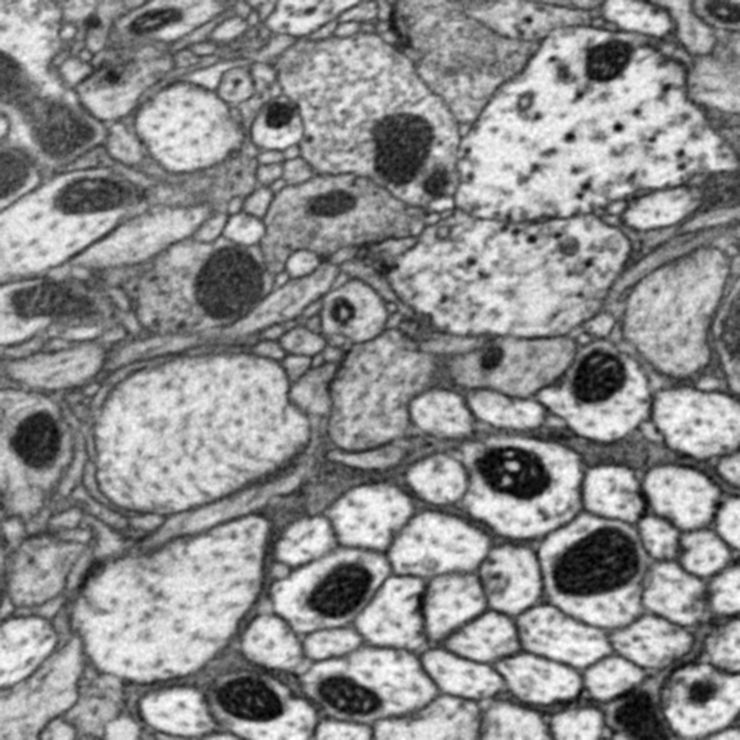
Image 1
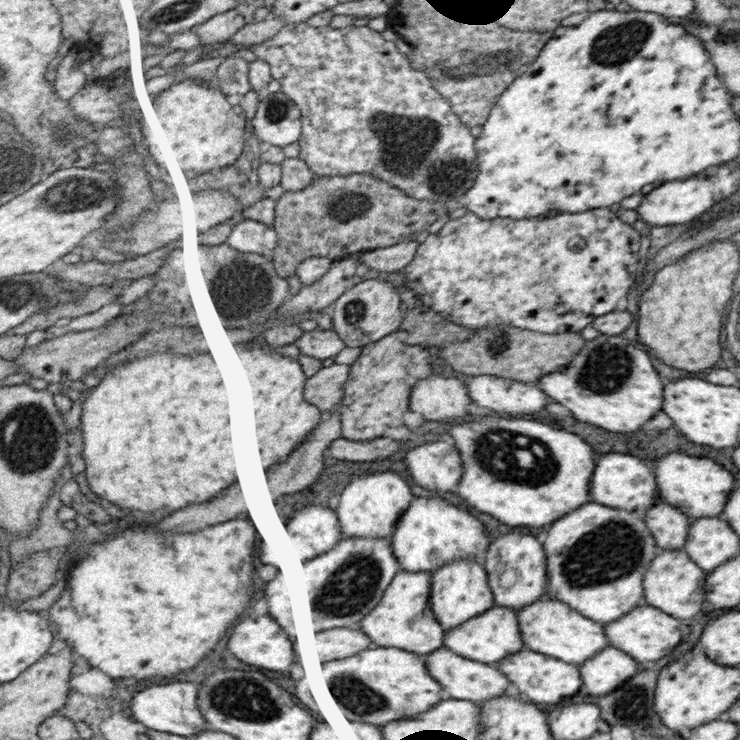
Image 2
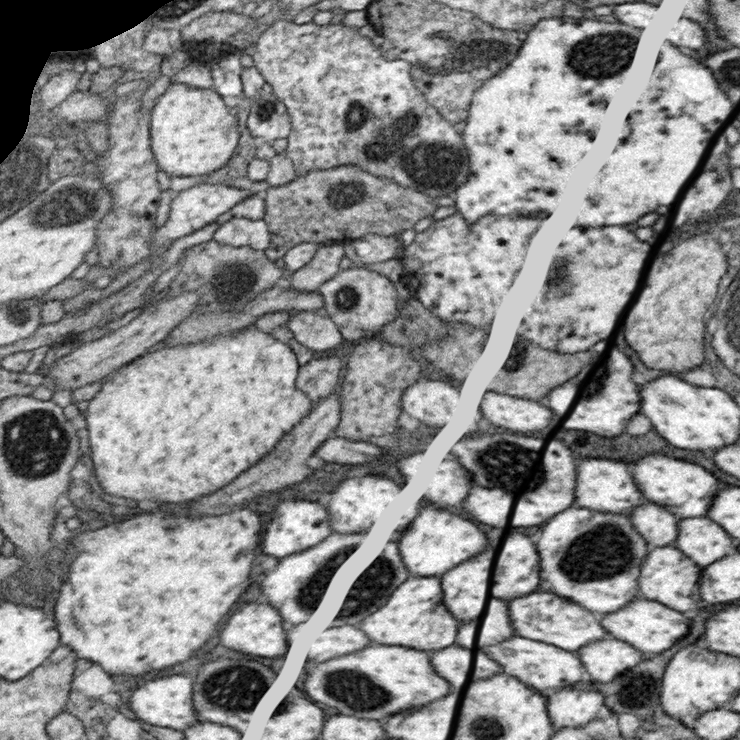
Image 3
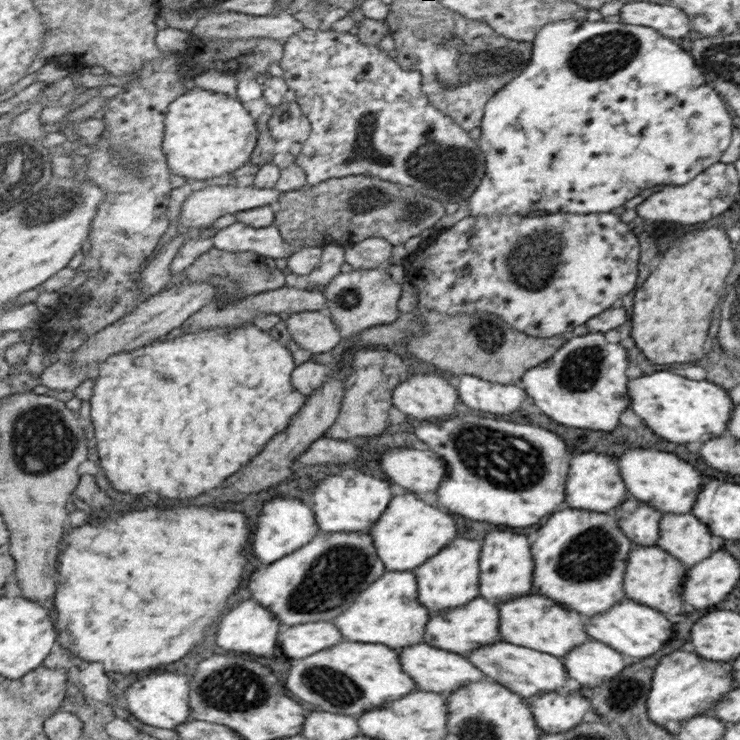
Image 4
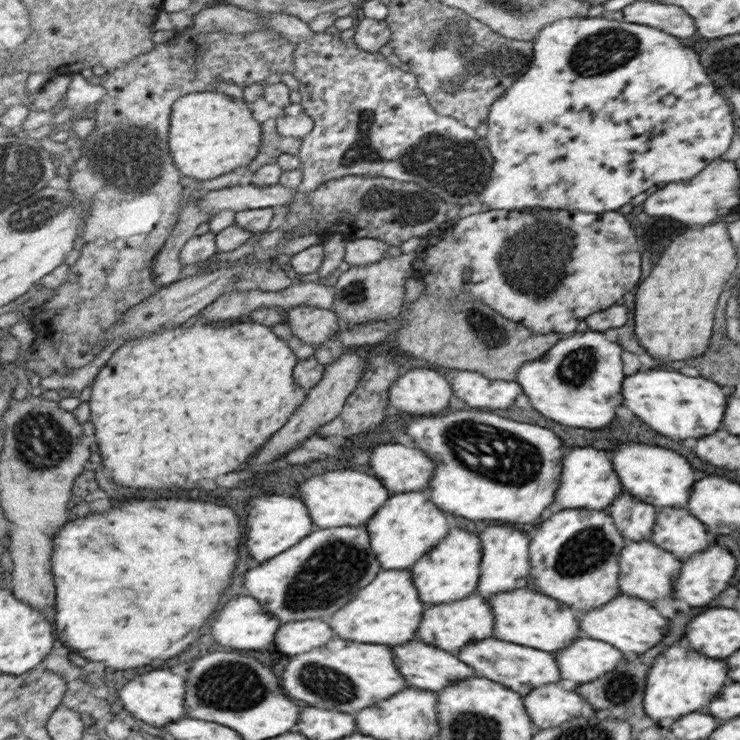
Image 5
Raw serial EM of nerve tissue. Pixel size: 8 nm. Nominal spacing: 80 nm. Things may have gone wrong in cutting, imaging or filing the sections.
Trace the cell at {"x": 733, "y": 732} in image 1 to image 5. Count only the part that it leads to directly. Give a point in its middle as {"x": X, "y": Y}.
{"x": 693, "y": 727}

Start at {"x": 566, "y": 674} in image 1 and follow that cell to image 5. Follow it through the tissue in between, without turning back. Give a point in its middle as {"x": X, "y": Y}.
{"x": 522, "y": 669}

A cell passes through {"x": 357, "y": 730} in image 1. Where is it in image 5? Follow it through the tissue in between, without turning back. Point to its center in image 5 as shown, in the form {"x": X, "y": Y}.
{"x": 325, "y": 726}

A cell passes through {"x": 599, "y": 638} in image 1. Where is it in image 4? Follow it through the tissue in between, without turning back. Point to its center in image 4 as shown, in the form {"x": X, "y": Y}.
{"x": 539, "y": 622}

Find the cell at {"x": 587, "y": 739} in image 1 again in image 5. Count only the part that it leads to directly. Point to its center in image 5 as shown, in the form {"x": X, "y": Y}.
{"x": 550, "y": 707}

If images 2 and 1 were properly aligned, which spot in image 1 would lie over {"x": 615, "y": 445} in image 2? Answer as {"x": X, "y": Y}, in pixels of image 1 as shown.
{"x": 598, "y": 452}

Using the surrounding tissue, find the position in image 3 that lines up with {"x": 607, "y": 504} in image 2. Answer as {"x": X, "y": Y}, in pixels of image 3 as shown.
{"x": 599, "y": 510}

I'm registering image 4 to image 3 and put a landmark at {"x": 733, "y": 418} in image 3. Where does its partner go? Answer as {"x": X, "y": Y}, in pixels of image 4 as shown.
{"x": 727, "y": 415}

